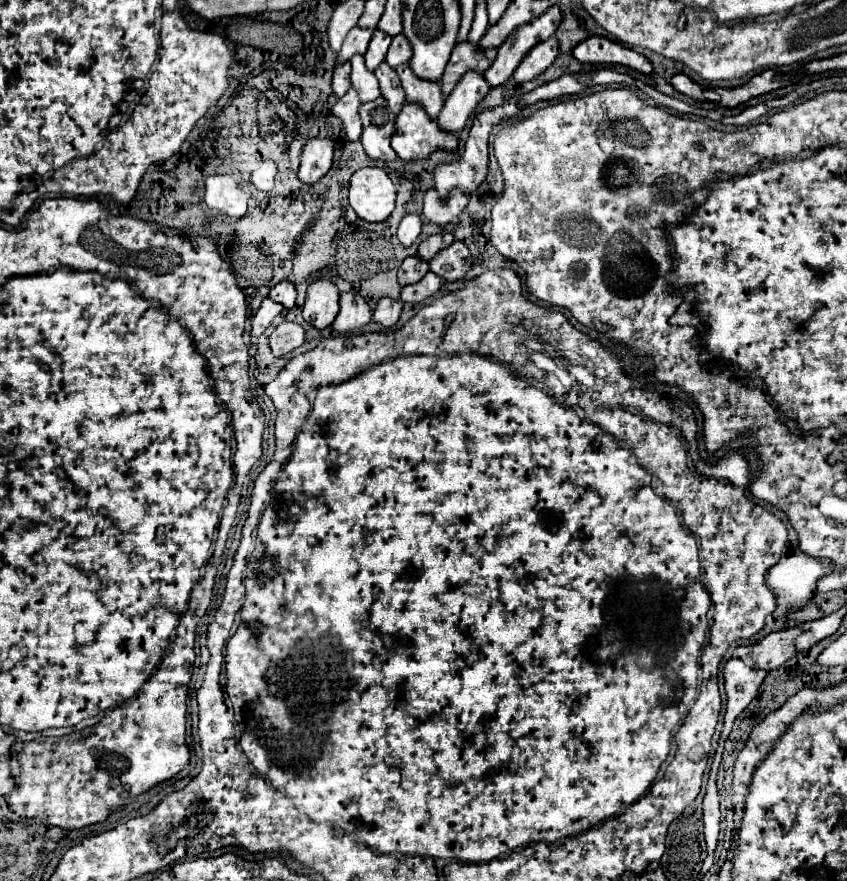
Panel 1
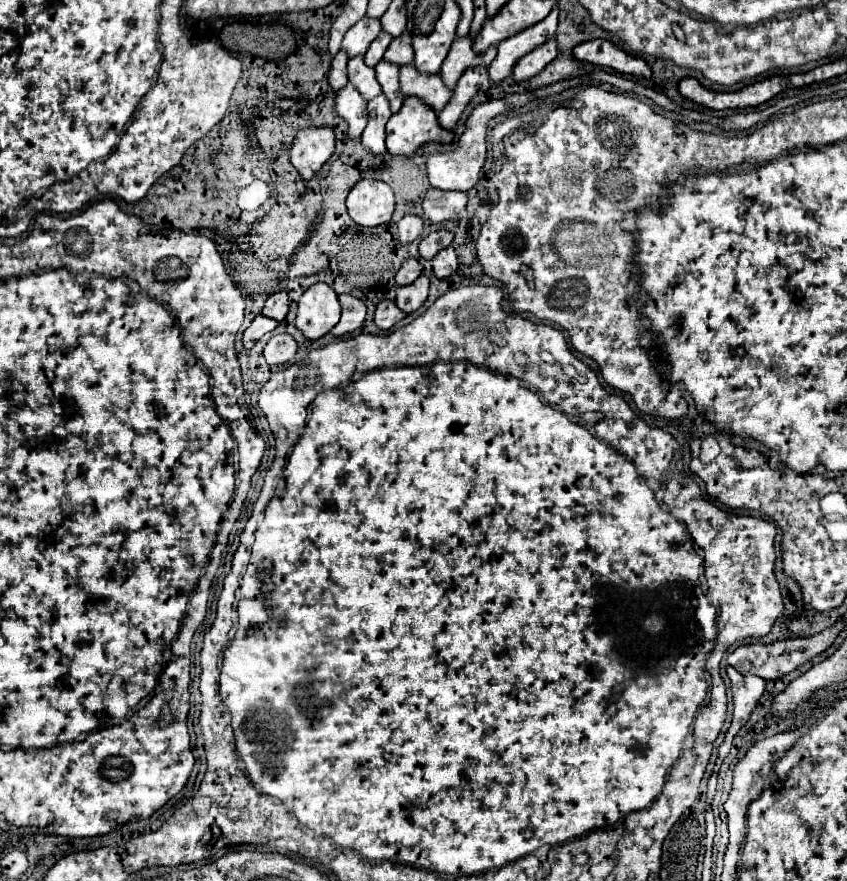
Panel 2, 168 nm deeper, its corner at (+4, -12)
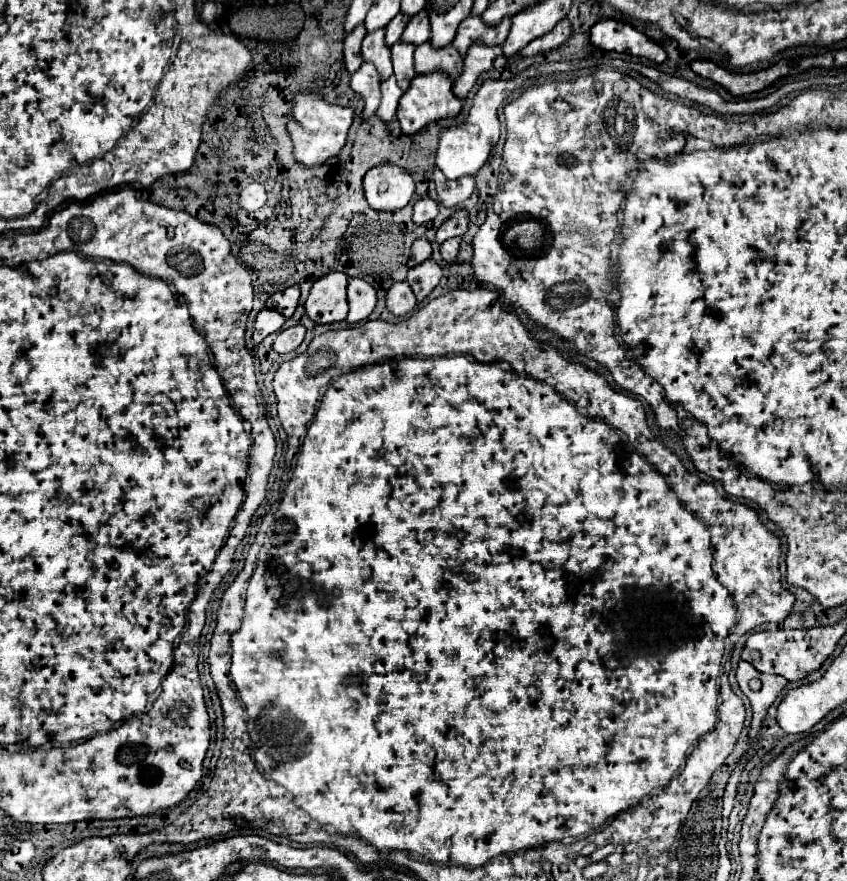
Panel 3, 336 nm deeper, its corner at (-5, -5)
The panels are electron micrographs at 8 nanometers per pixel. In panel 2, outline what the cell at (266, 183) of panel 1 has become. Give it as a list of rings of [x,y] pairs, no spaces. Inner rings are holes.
[[[253,180],[239,192],[237,204],[241,210],[257,210],[267,198],[269,198],[269,186],[263,180]]]

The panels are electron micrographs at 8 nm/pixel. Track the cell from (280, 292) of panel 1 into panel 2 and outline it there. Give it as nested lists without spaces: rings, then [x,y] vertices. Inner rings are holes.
[[[277,292],[277,294],[271,294],[263,306],[263,314],[277,320],[277,322],[283,322],[285,316],[289,312],[289,300],[287,300],[287,292]]]

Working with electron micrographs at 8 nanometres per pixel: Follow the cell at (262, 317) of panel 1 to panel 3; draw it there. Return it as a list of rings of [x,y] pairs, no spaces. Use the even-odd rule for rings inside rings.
[[[264,307],[264,309],[258,313],[256,321],[254,321],[254,335],[252,335],[252,341],[254,341],[254,343],[262,343],[268,335],[280,331],[284,323],[286,323],[286,317],[282,317],[282,313]]]

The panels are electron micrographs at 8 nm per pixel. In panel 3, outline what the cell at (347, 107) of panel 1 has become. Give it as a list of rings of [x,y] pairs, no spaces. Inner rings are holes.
[[[362,63],[362,67],[350,79],[352,89],[364,99],[364,119],[370,119],[380,105],[380,83],[382,81],[378,77],[378,71],[370,63]]]

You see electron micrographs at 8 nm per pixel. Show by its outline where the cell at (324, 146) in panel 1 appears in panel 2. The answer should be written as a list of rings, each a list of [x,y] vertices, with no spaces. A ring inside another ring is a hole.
[[[305,128],[291,146],[291,164],[303,180],[311,180],[335,152],[335,134],[331,128]]]

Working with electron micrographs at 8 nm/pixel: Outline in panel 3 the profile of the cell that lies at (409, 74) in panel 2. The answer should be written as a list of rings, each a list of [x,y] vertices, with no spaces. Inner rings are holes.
[[[430,41],[422,43],[414,51],[414,67],[418,75],[432,73],[432,71],[444,71],[452,79],[456,79],[462,73],[464,57],[454,49],[454,45],[446,45],[442,49],[434,49]]]

